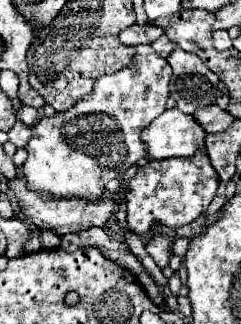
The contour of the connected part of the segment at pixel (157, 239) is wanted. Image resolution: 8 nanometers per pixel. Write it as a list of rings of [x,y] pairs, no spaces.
[[[152,234],[150,240],[146,242],[146,252],[156,260],[156,264],[160,268],[168,266],[168,260],[170,260],[170,238],[166,234]]]

